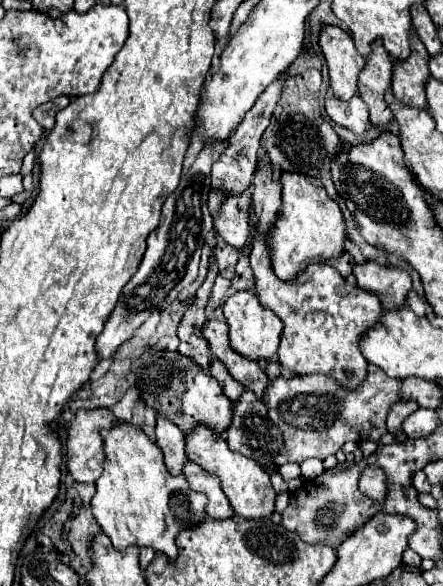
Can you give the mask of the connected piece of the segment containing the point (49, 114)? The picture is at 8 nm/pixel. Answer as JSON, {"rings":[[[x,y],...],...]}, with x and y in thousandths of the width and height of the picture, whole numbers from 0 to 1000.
{"rings":[[[131,166],[131,169],[122,169],[122,172],[108,172],[108,176],[90,179],[90,186],[81,186],[81,193],[77,193],[77,196],[81,196],[81,203],[99,213],[99,220],[104,220],[104,224],[117,224],[126,193],[131,193],[131,189],[140,189],[153,176],[158,176],[158,169],[153,169],[153,166]]]}

